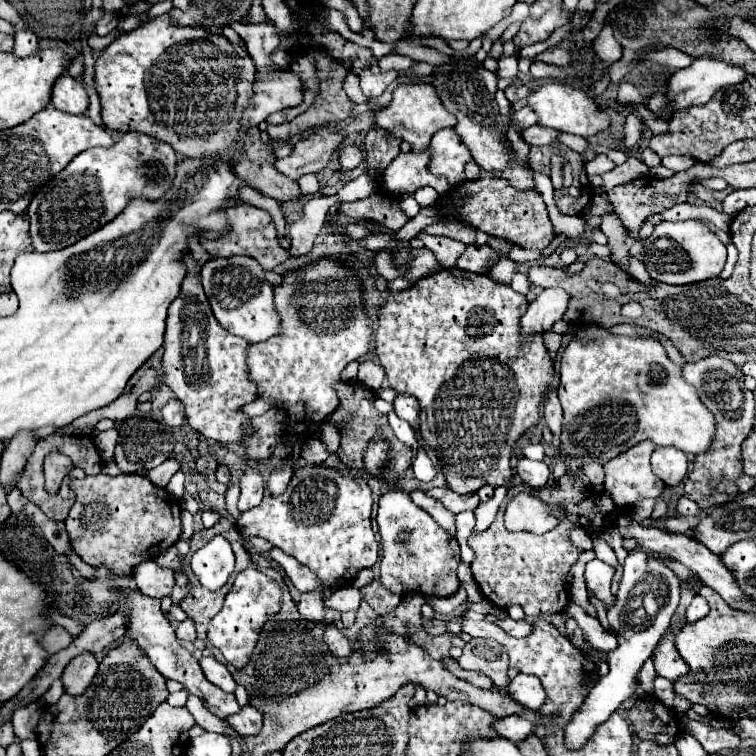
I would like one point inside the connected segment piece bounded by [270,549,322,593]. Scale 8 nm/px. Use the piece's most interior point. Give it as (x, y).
(304, 580)

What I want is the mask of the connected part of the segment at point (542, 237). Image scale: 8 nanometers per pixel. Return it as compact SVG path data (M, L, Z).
M488 177L488 179L464 181L460 185L452 185L444 195L438 197L436 207L442 217L460 221L488 235L520 245L524 249L546 249L556 237L556 231L548 219L548 211L540 193L518 191L510 187L506 179L500 177Z

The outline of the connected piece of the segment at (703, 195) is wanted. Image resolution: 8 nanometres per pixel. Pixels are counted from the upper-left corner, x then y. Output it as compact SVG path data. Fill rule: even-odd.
M694 183L694 185L692 185L692 193L694 193L700 201L704 201L704 203L722 203L724 197L726 197L730 191L734 191L734 189L732 189L732 187L726 187L724 191L714 191L714 189L706 189L706 187L700 185L700 183Z

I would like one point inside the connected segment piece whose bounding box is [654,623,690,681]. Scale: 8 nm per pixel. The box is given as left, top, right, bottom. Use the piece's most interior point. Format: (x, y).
(669, 664)

